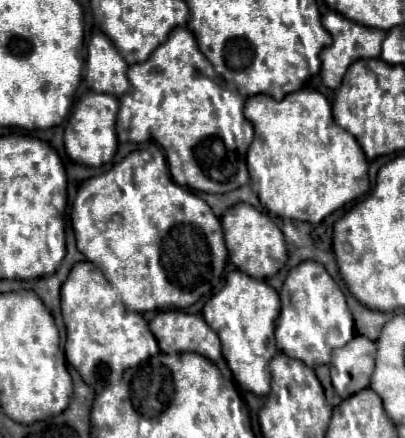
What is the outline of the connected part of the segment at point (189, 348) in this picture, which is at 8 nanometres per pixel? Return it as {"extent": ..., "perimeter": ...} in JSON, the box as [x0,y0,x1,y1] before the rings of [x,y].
{"extent":[150,310,222,362],"perimeter":[[[182,310],[158,312],[150,322],[150,330],[164,354],[196,352],[212,362],[222,356],[218,334],[202,320],[202,316]]]}

